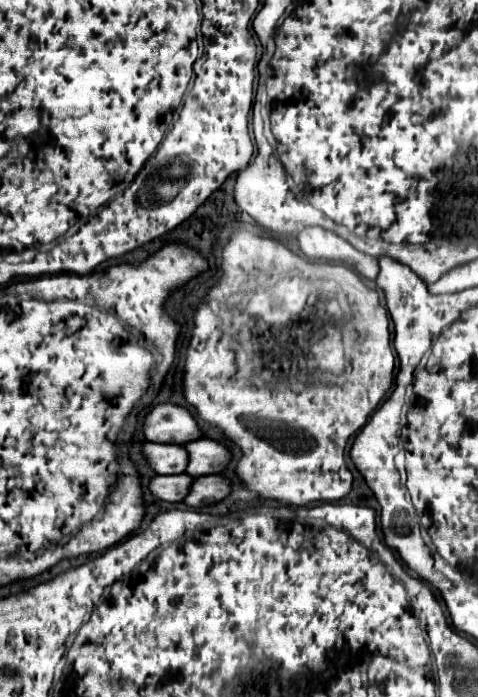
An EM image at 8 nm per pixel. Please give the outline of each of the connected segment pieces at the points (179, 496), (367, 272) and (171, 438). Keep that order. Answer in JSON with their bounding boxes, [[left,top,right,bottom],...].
[[148,473,192,501],[296,227,378,279],[142,405,200,445]]

